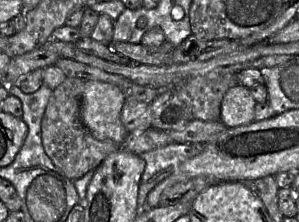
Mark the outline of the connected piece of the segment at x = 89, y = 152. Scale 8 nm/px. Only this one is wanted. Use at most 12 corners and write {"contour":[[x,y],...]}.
{"contour":[[85,81],[52,91],[41,122],[45,153],[72,181],[122,149],[83,124]]}

